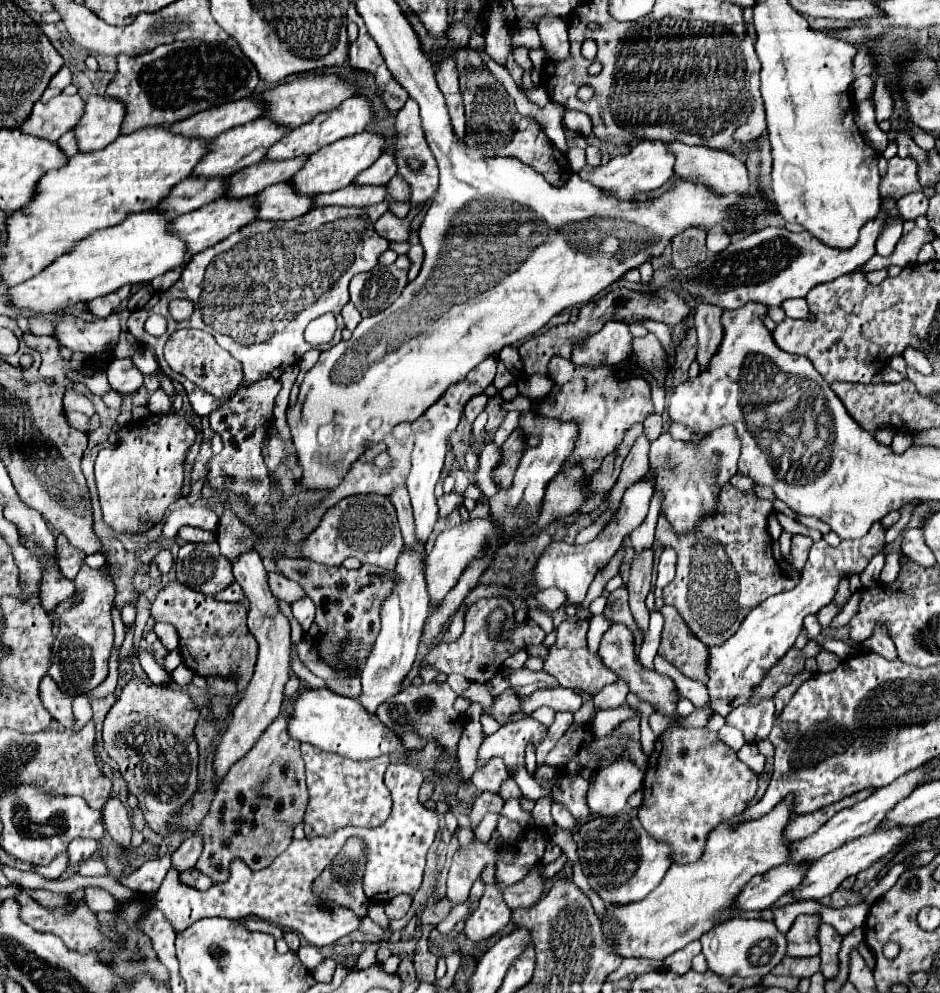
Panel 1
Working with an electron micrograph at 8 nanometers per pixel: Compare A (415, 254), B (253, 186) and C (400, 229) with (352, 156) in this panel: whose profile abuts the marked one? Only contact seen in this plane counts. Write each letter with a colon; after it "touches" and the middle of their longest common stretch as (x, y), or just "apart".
A: apart
B: touches (300, 169)
C: apart

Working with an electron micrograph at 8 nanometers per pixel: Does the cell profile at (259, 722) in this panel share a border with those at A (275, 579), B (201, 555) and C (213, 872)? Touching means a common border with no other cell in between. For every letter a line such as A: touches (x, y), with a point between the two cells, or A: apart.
A: touches (269, 589)
B: touches (231, 570)
C: touches (252, 746)

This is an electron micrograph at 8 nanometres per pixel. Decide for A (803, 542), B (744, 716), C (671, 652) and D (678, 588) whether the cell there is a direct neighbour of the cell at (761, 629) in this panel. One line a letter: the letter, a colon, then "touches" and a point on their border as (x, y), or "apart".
A: touches (807, 556)
B: touches (736, 707)
C: touches (708, 665)
D: touches (750, 611)

